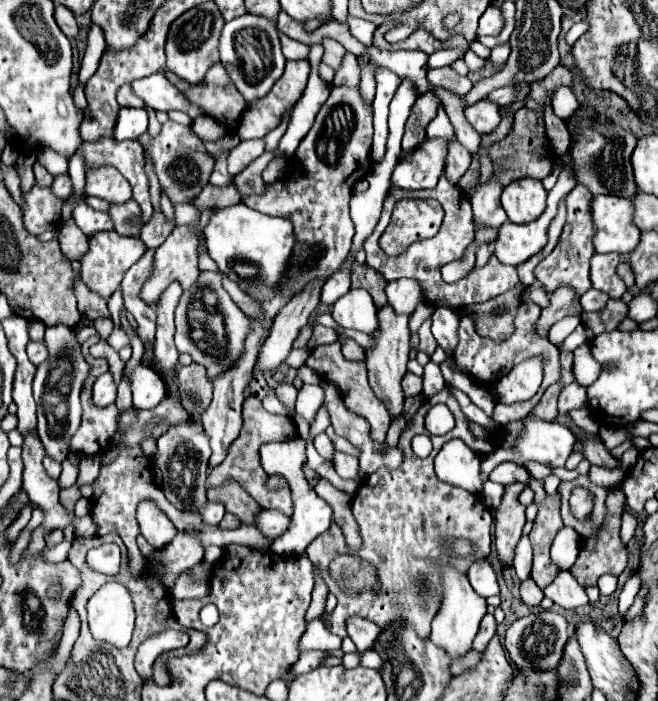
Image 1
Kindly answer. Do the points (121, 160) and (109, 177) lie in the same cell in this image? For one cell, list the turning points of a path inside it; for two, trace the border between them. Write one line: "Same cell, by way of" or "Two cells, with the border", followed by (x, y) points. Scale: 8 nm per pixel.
Two cells, with the border (86, 171), (101, 168), (102, 164), (116, 168), (130, 183), (133, 199)

